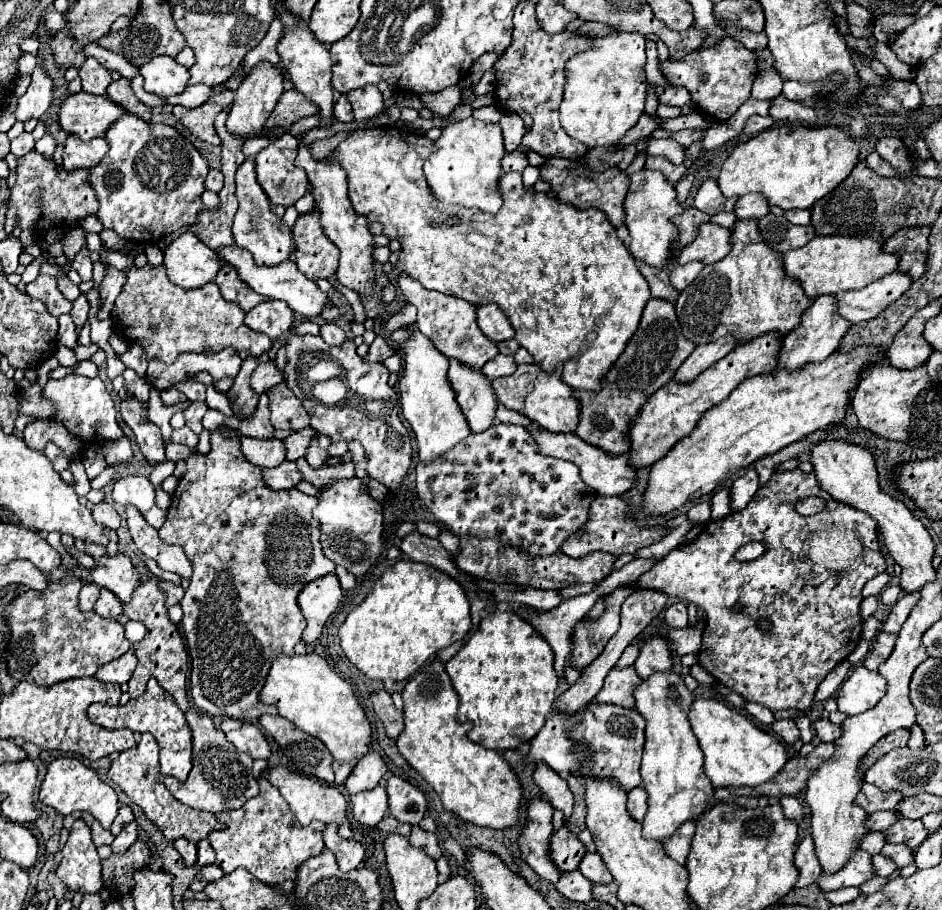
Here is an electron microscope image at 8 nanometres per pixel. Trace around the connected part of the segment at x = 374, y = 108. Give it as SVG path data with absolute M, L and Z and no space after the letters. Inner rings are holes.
M374 84L352 90L352 92L346 94L346 98L352 104L356 120L374 118L382 112L382 94L380 94L378 86L374 86Z

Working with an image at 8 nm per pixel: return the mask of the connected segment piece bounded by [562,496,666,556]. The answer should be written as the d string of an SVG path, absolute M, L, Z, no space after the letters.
M596 496L594 502L590 504L588 522L580 528L580 532L576 532L568 540L564 540L562 552L568 554L568 556L586 556L586 554L590 554L594 550L612 552L614 556L620 556L620 554L636 554L640 548L650 546L650 544L662 540L662 536L666 534L666 528L664 526L640 528L634 520L626 518L624 514L628 514L628 510L624 508L624 500L622 498Z

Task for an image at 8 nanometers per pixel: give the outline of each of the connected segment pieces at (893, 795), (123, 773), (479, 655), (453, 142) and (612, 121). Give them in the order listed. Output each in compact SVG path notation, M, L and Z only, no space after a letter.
M864 782L860 794L856 796L856 804L860 804L868 814L878 812L878 810L894 810L896 804L902 800L902 794L892 790L892 792L884 792L874 784Z
M142 734L140 742L136 748L132 750L124 750L116 760L112 760L112 766L108 770L108 778L120 786L120 790L142 808L142 812L146 814L146 818L156 824L160 828L160 832L168 838L168 840L176 840L176 838L186 838L186 840L194 840L200 842L204 840L212 830L220 830L224 828L222 822L218 822L214 818L214 814L202 812L202 810L194 810L182 802L178 802L168 788L162 782L162 774L158 768L158 744L156 738L152 734Z
M496 610L496 612L488 614L488 616L480 622L478 632L470 636L470 640L464 644L464 648L462 648L450 662L446 662L446 672L448 672L448 676L450 676L450 680L452 680L452 686L454 686L456 694L458 694L458 698L460 698L458 722L462 722L462 724L464 724L464 722L470 722L472 728L468 730L468 738L470 738L472 742L476 742L476 744L480 744L480 746L484 746L484 748L492 748L492 750L510 750L510 748L518 748L520 744L530 742L532 736L536 736L536 732L544 726L544 720L546 720L546 716L548 716L548 712L550 712L550 708L552 708L552 702L554 702L554 698L556 698L556 688L558 688L558 674L556 674L556 670L554 670L554 652L552 652L550 644L540 636L540 632L538 632L530 622L526 622L524 618L520 618L520 616L514 614L514 612L498 612L498 610Z
M466 118L442 128L442 136L434 142L434 150L424 162L424 174L436 198L460 200L462 206L476 206L482 212L496 214L502 206L502 196L496 190L502 176L502 156L504 142L500 126Z
M612 32L592 38L592 46L566 62L566 86L560 106L564 130L586 146L612 146L644 114L646 102L646 38L640 32Z

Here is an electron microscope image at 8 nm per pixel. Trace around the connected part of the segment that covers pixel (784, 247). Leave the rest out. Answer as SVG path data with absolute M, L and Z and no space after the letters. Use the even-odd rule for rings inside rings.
M766 214L764 218L760 218L758 228L760 228L762 240L776 252L788 252L794 248L802 248L816 236L812 226L788 224L784 216L774 216L774 214Z

